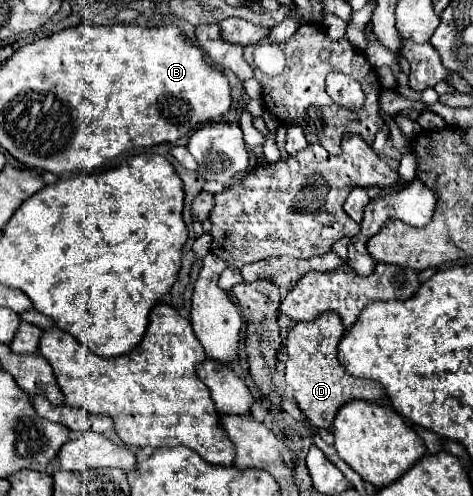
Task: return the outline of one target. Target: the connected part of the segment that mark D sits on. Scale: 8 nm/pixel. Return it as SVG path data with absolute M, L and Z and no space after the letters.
M324 313L310 323L296 323L288 333L288 357L286 357L286 383L294 389L294 399L298 401L300 411L316 429L332 431L334 417L340 405L362 399L370 403L384 403L386 395L384 389L376 381L356 379L344 373L342 365L338 363L338 345L344 337L344 327L340 325L340 317L336 313Z

